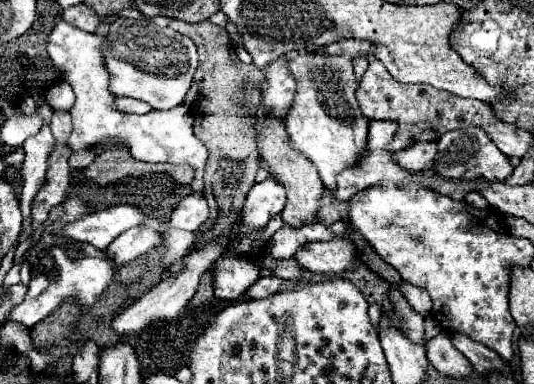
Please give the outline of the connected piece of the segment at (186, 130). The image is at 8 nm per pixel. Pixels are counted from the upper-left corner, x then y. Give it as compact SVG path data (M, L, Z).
M58 20L50 38L48 38L48 56L54 66L66 70L66 80L70 82L76 104L70 110L72 116L72 136L68 146L72 150L88 148L106 138L118 138L128 144L132 156L142 162L168 162L168 164L188 164L196 170L196 186L202 186L202 172L206 164L206 148L192 132L192 116L188 106L176 106L170 110L154 110L154 114L120 114L114 110L114 96L108 90L108 70L104 68L102 54L102 36L78 30L64 20Z

